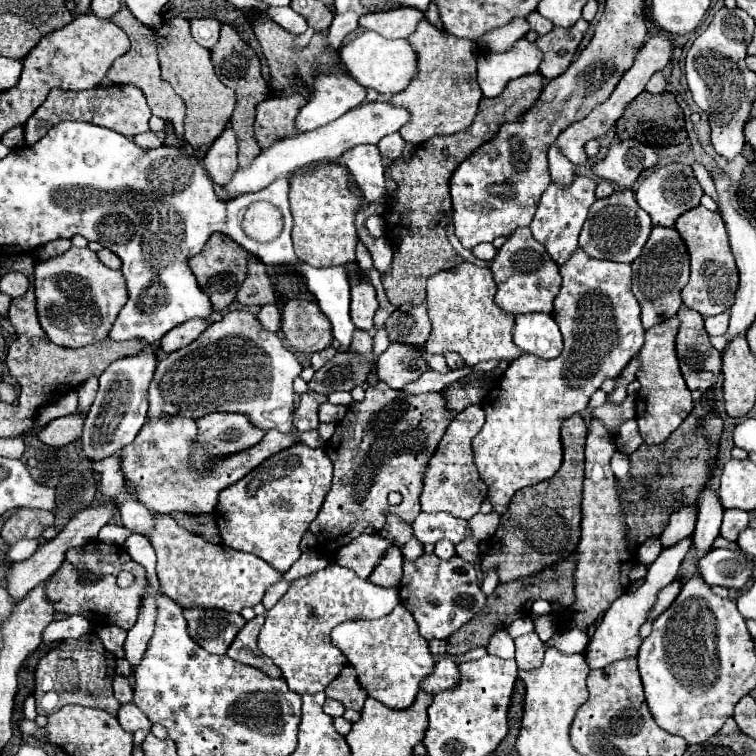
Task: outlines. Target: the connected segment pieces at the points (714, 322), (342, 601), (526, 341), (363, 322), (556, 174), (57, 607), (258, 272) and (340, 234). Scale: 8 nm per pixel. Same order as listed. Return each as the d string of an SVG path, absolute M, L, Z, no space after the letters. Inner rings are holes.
M728 313L708 317L704 323L706 323L708 335L724 335L726 329L728 329Z
M332 563L318 573L290 583L290 591L286 591L276 607L266 611L258 647L280 667L282 677L294 693L318 693L348 665L348 659L332 645L330 631L344 621L384 617L398 603L400 595L396 587L378 587L368 579L362 581L354 571Z
M532 313L518 315L514 325L514 343L524 351L542 359L558 357L562 351L562 335L552 315Z
M366 279L352 285L350 317L352 317L352 323L358 329L364 329L364 331L372 329L372 317L374 317L376 309L378 309L378 301L376 301L374 285L370 281L366 281Z
M553 144L549 148L547 156L552 181L562 183L562 179L564 179L564 185L566 185L566 183L572 179L572 175L576 175L574 165L572 165L572 163L570 163L562 153L560 153L556 144Z
M92 541L82 547L66 551L62 567L48 581L44 581L44 593L54 611L62 611L66 615L82 615L90 619L90 623L94 625L112 623L128 631L136 623L140 611L140 599L144 595L144 585L146 585L144 567L134 559L130 559L124 547ZM120 571L130 571L136 577L134 583L126 589L116 585L116 575Z
M248 255L248 277L238 289L236 299L242 305L266 305L274 303L274 289L268 279L264 263L260 263L254 255Z
M318 163L310 171L290 177L290 211L294 217L292 241L296 255L312 267L332 267L356 261L356 211L366 207L362 189L354 183L350 169L340 163Z

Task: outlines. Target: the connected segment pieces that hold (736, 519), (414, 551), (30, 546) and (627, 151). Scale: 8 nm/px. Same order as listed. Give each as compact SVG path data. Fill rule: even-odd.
M726 509L726 511L724 511L724 521L722 521L720 535L722 535L724 539L728 539L728 541L736 541L738 533L748 527L748 521L750 521L750 513L748 513L748 511Z
M412 537L412 539L402 547L402 557L404 557L406 561L414 561L414 559L418 559L422 553L424 553L422 543L420 543L416 537Z
M20 539L18 543L14 543L14 545L8 547L6 561L10 561L10 563L24 561L24 559L32 557L36 549L38 549L38 541L36 539Z
M624 139L612 143L606 149L606 155L592 165L592 171L606 181L616 183L618 187L632 189L636 179L646 171L658 165L658 155L648 145L642 145L634 139Z

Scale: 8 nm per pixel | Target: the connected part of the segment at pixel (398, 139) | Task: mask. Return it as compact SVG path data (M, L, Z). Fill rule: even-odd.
M392 133L392 135L386 135L380 143L378 143L378 149L380 149L380 155L388 157L388 159L398 159L398 155L402 153L404 149L404 139L400 133Z

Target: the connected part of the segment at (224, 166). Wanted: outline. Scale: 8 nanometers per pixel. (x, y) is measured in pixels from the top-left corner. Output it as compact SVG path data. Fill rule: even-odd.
M226 127L204 157L204 165L216 185L230 181L234 169L238 167L236 151L238 151L238 135L232 127Z

